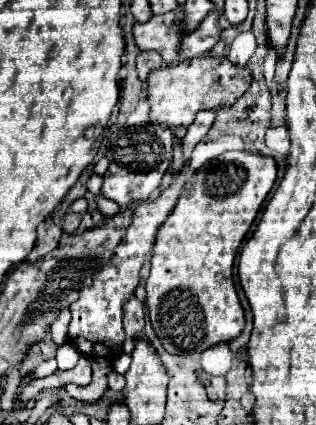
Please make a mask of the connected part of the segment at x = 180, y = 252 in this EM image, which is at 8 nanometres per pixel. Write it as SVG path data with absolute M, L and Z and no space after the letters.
M228 151L226 155L210 159L186 181L174 211L156 233L150 277L146 281L150 323L168 353L202 353L208 347L228 343L242 333L244 311L234 289L232 265L236 251L254 223L266 195L274 187L274 181L276 161L248 151Z

